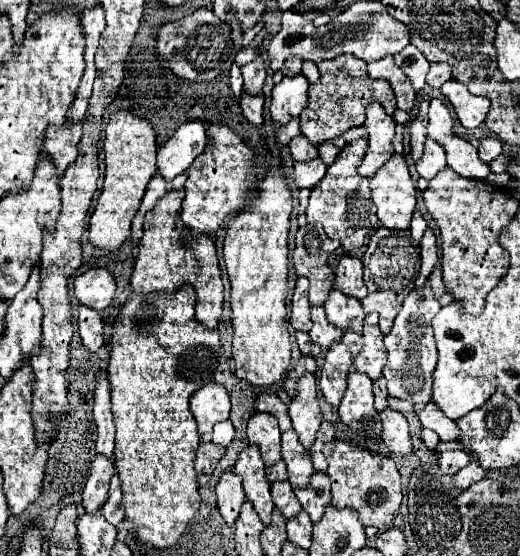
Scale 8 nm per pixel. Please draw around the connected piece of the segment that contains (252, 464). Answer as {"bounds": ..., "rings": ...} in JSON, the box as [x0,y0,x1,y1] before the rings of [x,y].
{"bounds":[234,446,274,526],"rings":[[[246,446],[240,452],[234,470],[244,480],[246,498],[254,504],[254,510],[262,518],[264,526],[268,526],[272,520],[274,502],[270,496],[270,482],[266,480],[264,474],[264,462],[260,458],[260,450],[256,446]]]}

